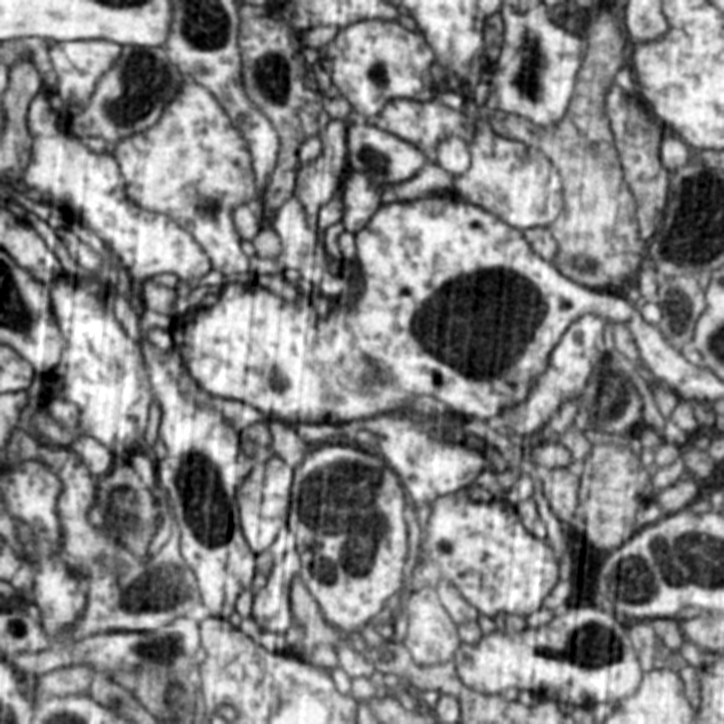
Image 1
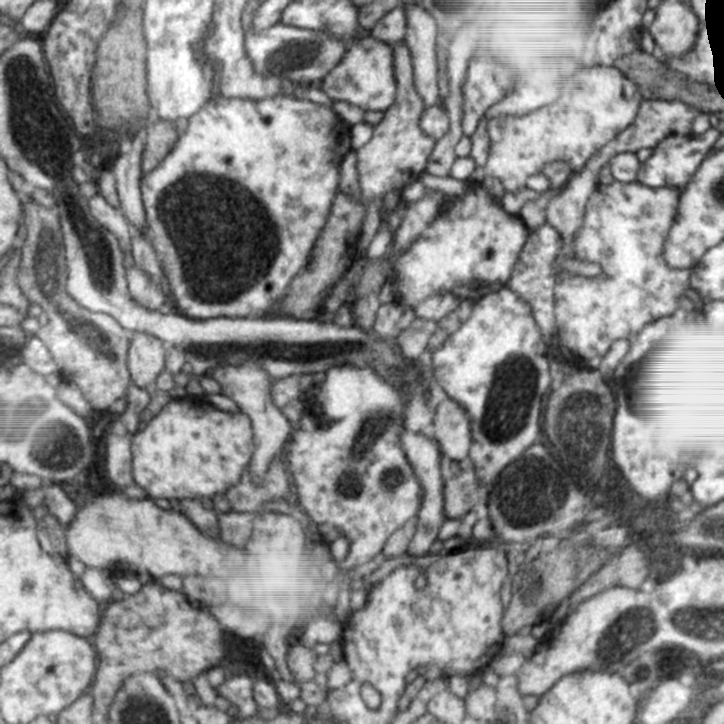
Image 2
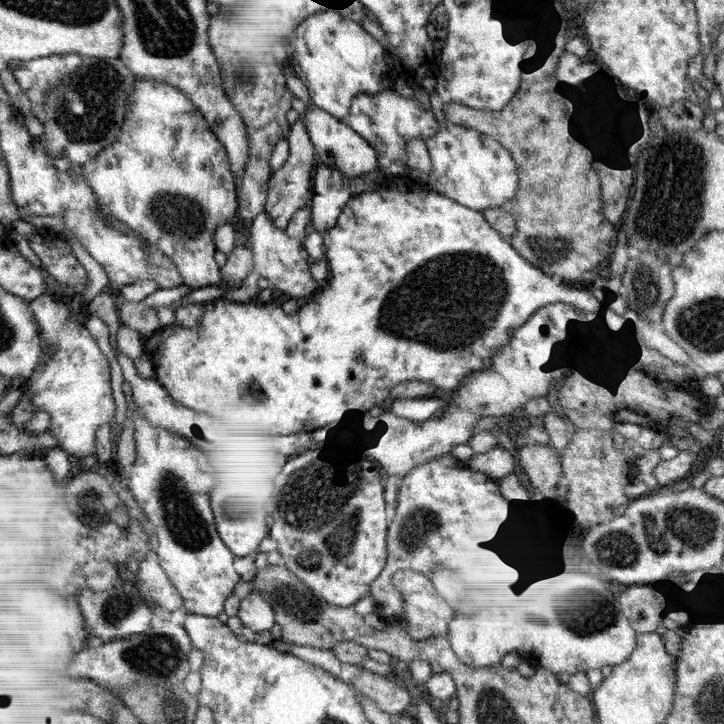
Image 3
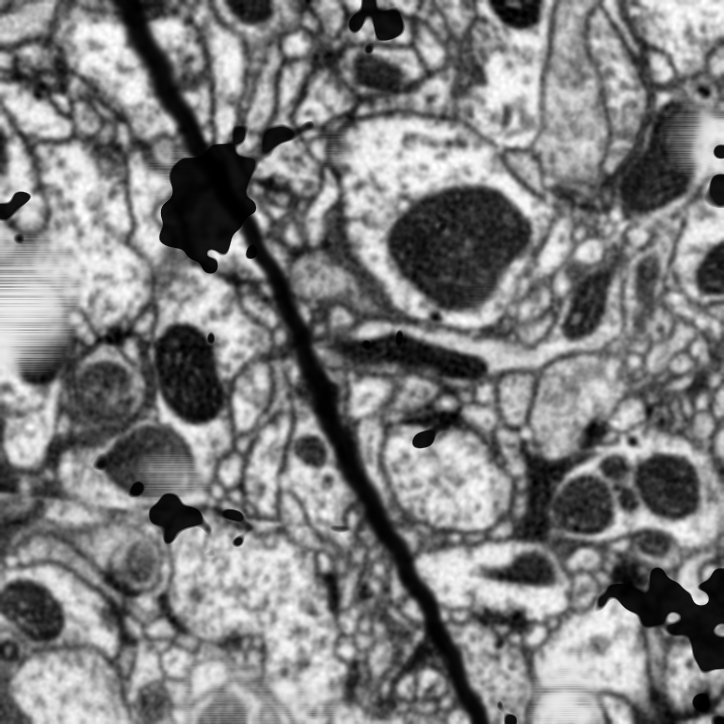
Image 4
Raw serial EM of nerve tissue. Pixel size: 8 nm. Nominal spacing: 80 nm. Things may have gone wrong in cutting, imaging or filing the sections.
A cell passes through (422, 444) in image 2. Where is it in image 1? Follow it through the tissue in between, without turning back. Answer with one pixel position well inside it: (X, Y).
(272, 611)

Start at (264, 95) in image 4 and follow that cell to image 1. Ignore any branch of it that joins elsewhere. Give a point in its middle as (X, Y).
(303, 250)

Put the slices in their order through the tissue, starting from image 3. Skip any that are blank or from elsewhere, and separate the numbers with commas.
3, 1, 4, 2

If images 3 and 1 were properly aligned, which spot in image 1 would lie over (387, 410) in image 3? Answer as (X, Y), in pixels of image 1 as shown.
(414, 425)

